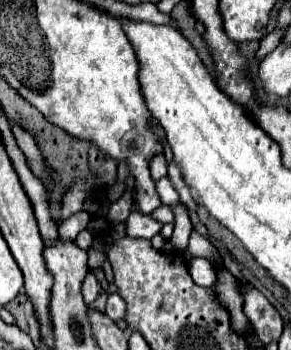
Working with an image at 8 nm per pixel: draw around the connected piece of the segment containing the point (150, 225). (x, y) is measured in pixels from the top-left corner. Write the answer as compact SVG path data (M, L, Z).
M131 212L127 218L127 236L131 238L153 238L157 232L161 232L163 222L158 222L152 216L145 216L139 212Z

